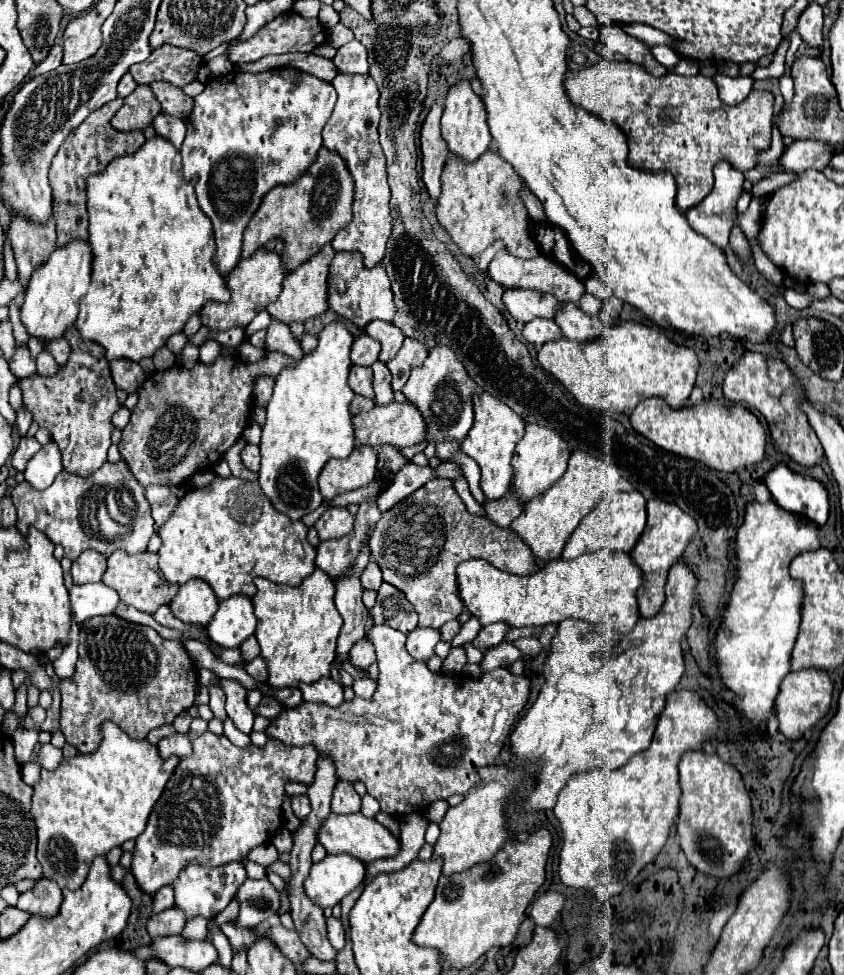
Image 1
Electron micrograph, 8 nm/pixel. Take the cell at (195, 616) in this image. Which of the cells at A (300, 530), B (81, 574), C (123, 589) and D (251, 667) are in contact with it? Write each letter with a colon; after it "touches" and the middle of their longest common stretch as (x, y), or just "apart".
A: touches (207, 584)
B: apart
C: touches (175, 595)
D: apart

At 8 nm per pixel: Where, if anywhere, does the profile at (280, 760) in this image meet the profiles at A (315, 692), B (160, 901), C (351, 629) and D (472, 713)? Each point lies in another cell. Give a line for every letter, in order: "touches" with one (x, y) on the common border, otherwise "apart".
A: apart
B: touches (161, 887)
C: apart
D: touches (297, 745)

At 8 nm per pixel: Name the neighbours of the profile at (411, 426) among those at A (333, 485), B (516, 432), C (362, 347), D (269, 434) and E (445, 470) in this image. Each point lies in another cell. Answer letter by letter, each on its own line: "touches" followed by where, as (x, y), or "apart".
A: touches (368, 445)
B: apart
C: apart
D: touches (353, 429)
E: apart

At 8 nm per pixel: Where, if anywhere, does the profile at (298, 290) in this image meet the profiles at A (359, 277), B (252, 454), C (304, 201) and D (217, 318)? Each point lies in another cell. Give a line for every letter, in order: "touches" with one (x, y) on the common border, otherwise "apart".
A: touches (327, 281)
B: apart
C: touches (307, 259)
D: touches (279, 293)

